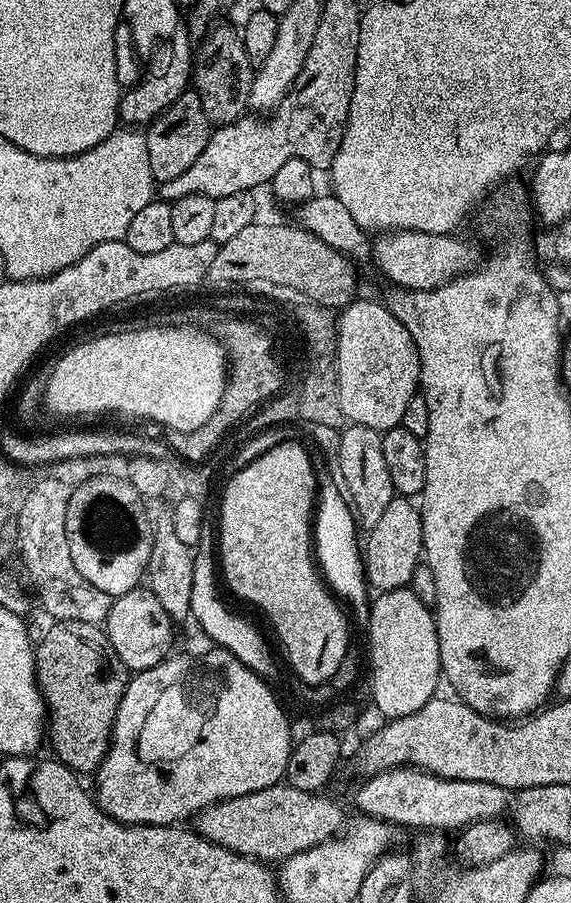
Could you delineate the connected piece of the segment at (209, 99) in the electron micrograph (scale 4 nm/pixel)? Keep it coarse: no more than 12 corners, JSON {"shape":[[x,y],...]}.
{"shape":[[208,32],[191,83],[209,125],[249,111],[256,68],[241,33]]}

